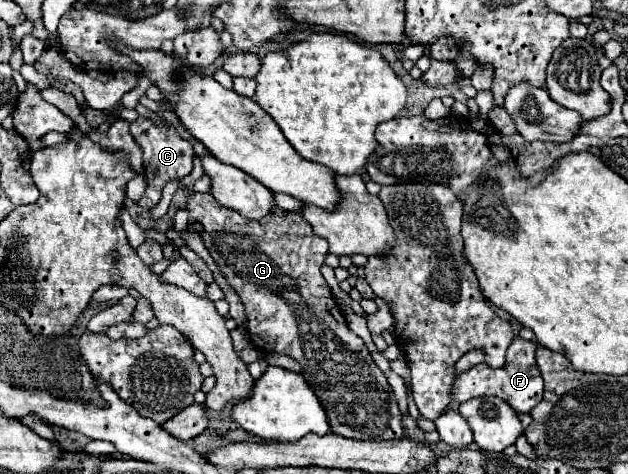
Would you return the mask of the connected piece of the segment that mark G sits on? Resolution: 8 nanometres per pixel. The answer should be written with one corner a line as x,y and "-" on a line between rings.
193,193
187,201
189,221
199,221
203,225
203,241
219,265
227,283
237,291
247,313
247,329
251,341
265,353
289,355
303,365
305,381
311,385
319,403
323,405
329,427
333,433
349,439
401,439
403,423
397,409
397,399
389,385
381,385
377,379
385,379
371,359
361,337
357,337
349,327
331,295
329,285
321,275
321,265
327,255
327,241
313,233
313,227
297,213
289,217
269,215
263,221
249,221
237,211
227,209
215,201
211,193

